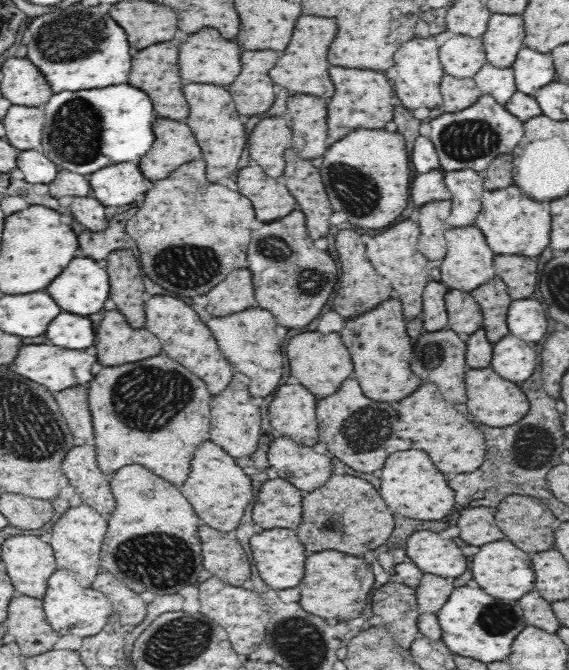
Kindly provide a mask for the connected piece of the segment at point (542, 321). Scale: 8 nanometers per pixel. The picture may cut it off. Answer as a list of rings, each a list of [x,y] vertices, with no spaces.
[[[535,298],[513,300],[507,312],[509,332],[526,342],[538,342],[544,338],[546,328],[546,312]]]

